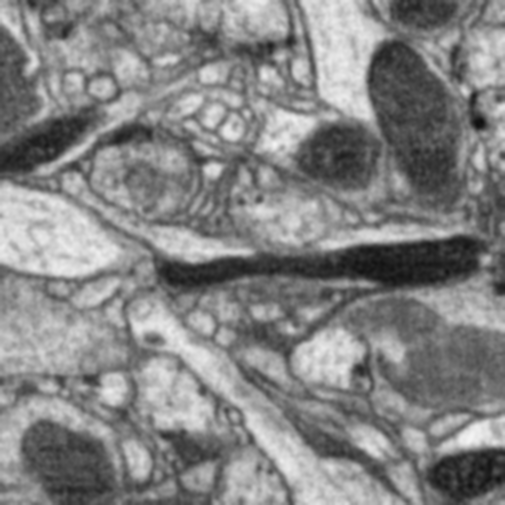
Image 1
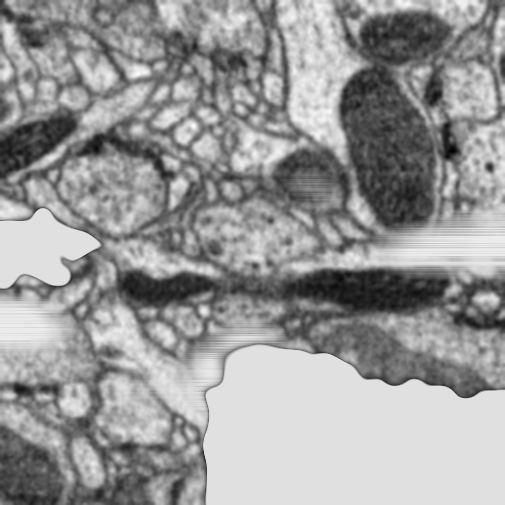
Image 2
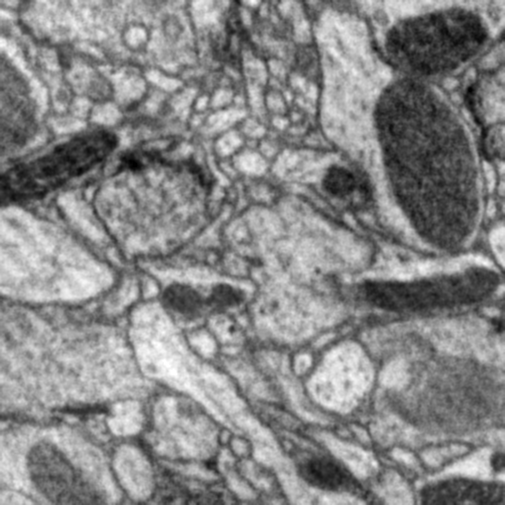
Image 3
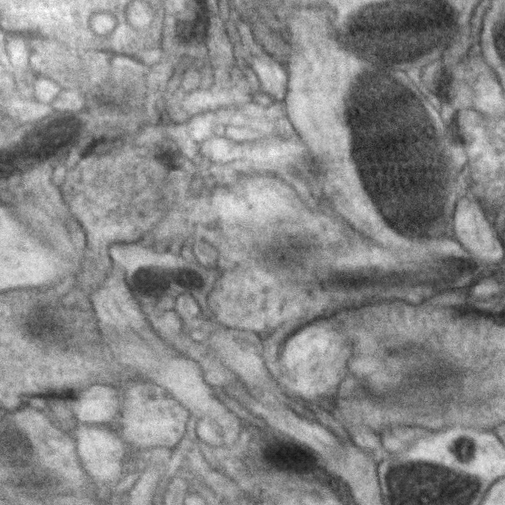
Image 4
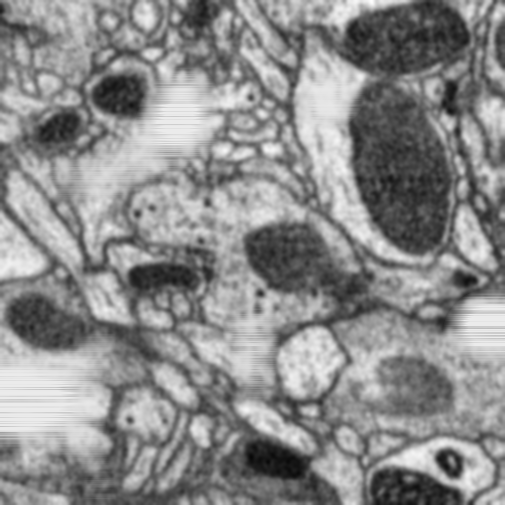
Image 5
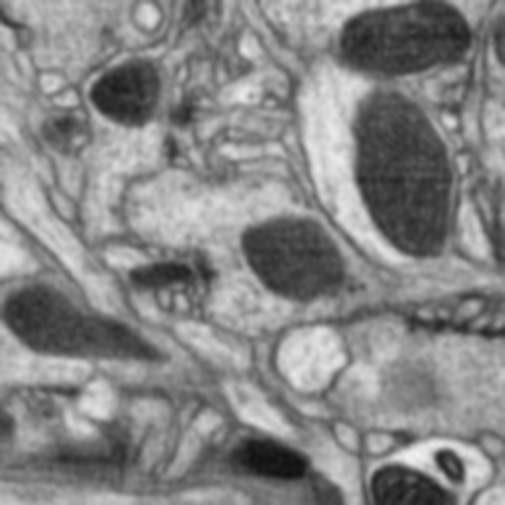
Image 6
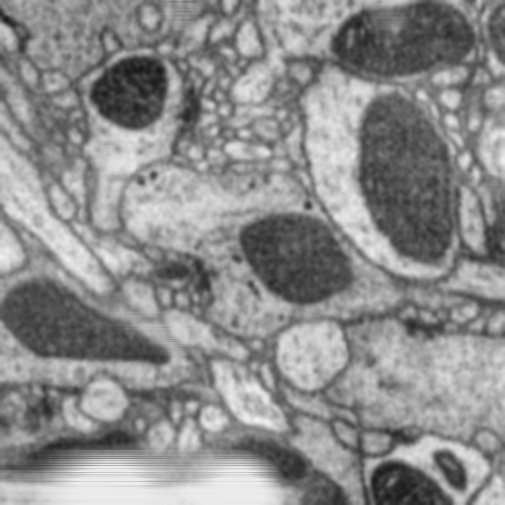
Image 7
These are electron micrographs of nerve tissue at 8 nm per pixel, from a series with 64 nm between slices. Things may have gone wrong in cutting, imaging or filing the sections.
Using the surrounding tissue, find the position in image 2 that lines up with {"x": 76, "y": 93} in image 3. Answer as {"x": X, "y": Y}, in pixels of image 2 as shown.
{"x": 44, "y": 74}

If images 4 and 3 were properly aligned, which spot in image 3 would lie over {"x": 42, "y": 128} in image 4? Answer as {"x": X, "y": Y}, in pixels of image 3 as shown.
{"x": 76, "y": 143}

